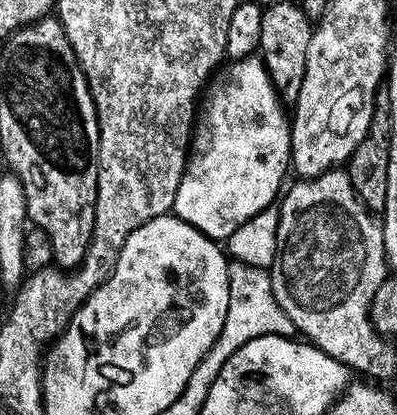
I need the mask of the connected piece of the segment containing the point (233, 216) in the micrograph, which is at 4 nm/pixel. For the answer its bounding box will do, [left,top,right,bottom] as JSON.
[173,54,291,242]

